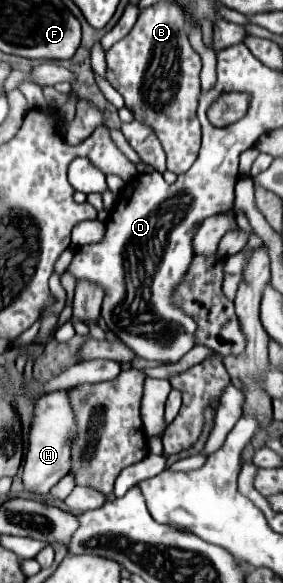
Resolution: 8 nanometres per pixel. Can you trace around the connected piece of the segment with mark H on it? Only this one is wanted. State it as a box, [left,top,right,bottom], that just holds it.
[22,389,78,495]

